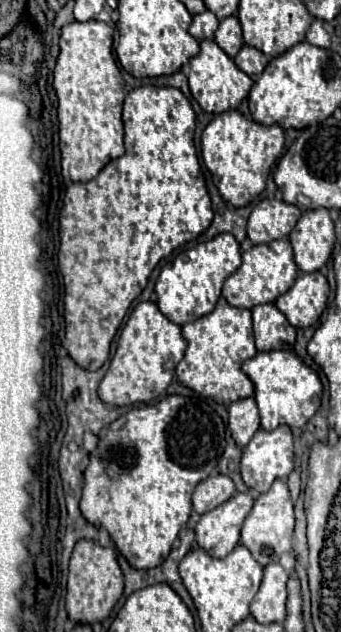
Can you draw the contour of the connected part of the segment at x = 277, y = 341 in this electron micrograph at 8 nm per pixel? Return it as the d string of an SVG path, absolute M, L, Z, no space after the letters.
M260 304L252 308L256 348L288 348L294 350L296 330L288 324L286 316L274 304Z

